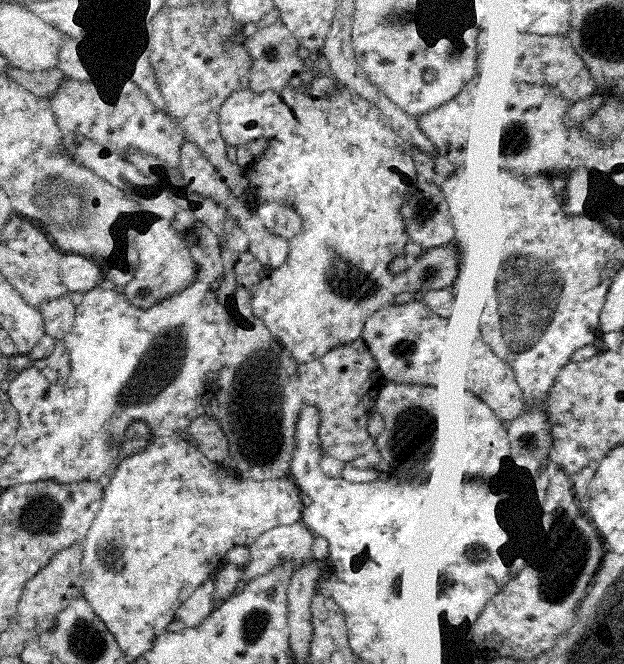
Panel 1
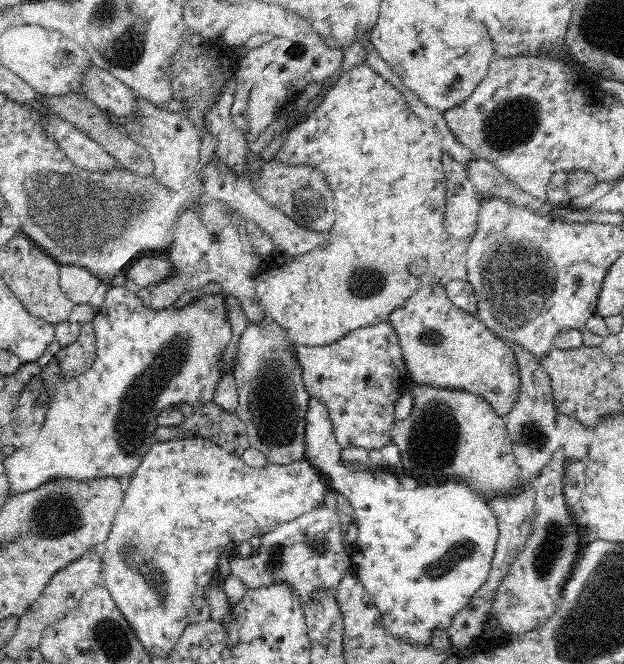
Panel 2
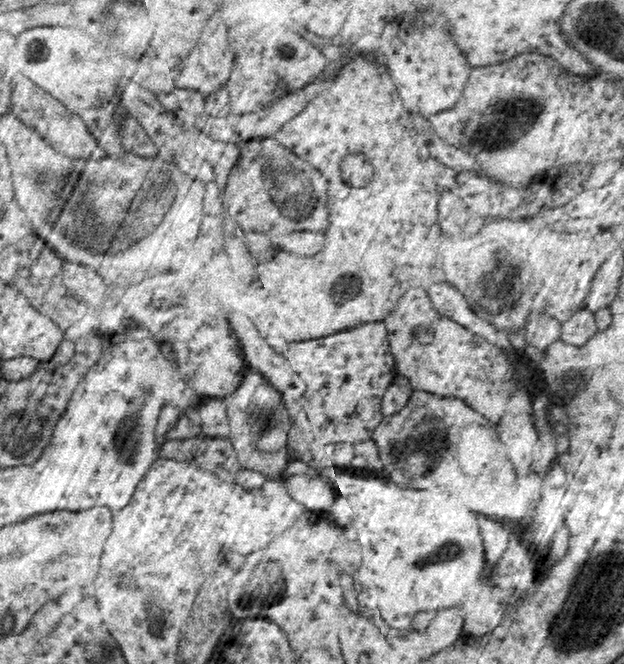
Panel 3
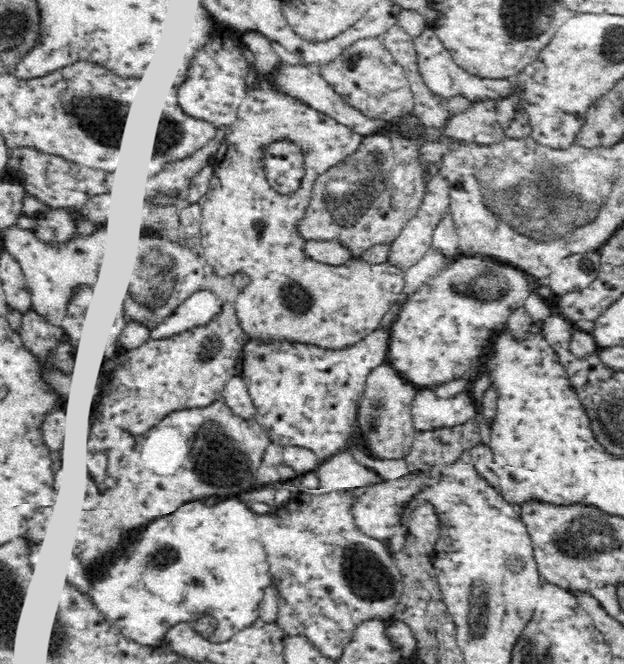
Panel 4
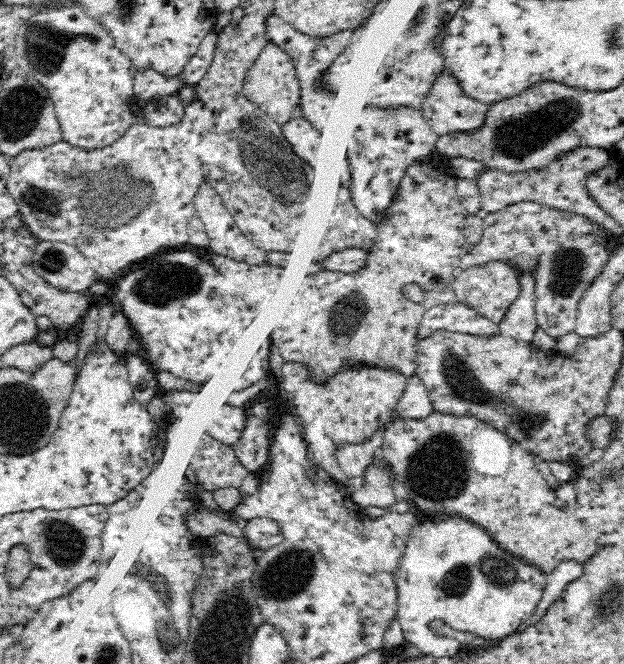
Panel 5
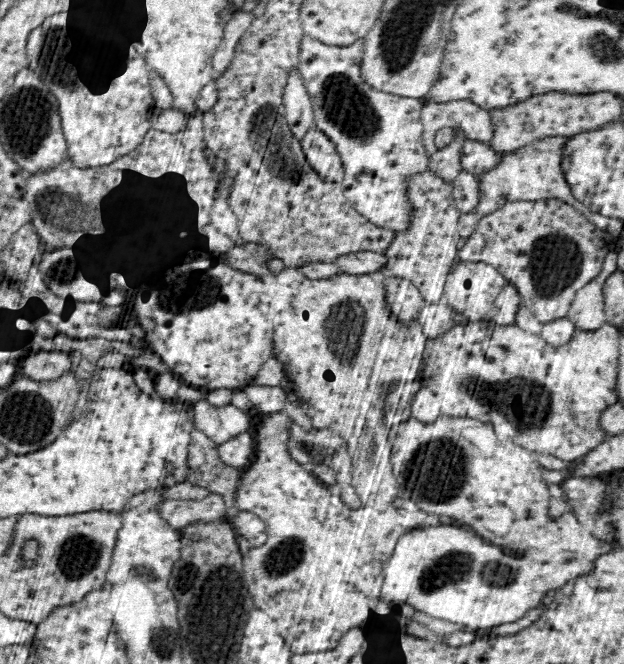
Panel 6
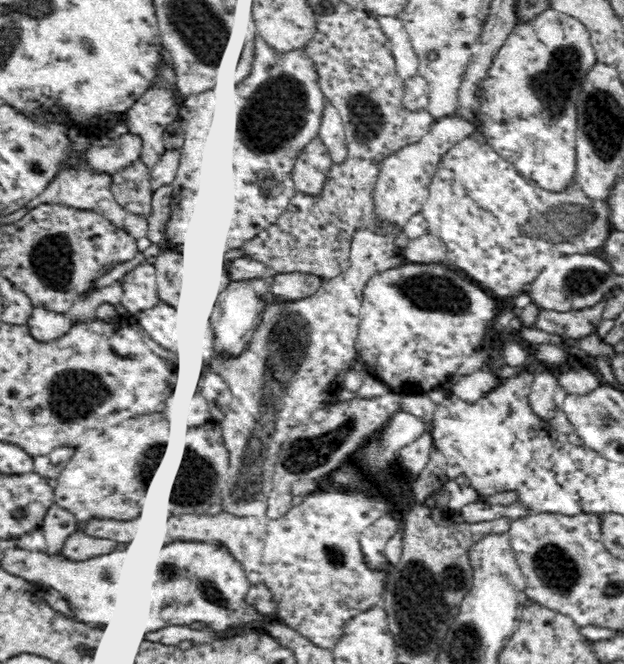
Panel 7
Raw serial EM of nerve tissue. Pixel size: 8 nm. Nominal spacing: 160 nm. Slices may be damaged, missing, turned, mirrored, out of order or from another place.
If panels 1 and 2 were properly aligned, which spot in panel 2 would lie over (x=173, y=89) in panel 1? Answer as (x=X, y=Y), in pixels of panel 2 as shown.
(x=178, y=100)

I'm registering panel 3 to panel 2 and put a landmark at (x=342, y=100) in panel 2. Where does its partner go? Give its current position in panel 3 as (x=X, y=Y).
(x=329, y=100)

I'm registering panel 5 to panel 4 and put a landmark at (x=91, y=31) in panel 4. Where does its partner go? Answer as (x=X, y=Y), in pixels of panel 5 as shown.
(x=534, y=39)

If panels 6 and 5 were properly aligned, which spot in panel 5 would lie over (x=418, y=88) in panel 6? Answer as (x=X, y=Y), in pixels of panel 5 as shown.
(x=428, y=93)

